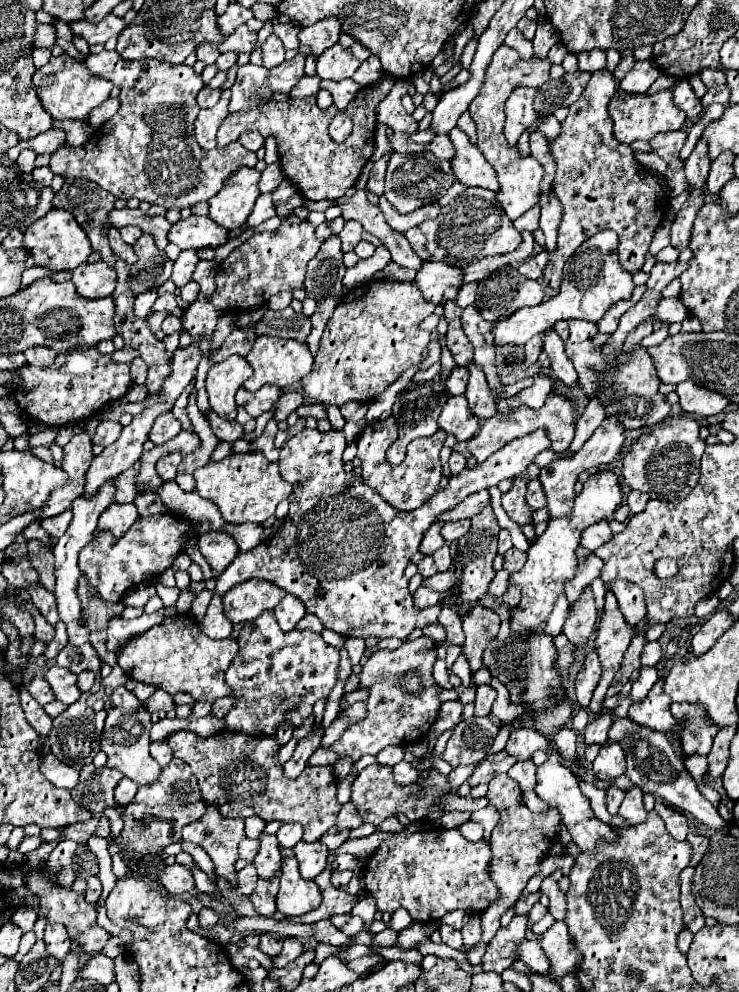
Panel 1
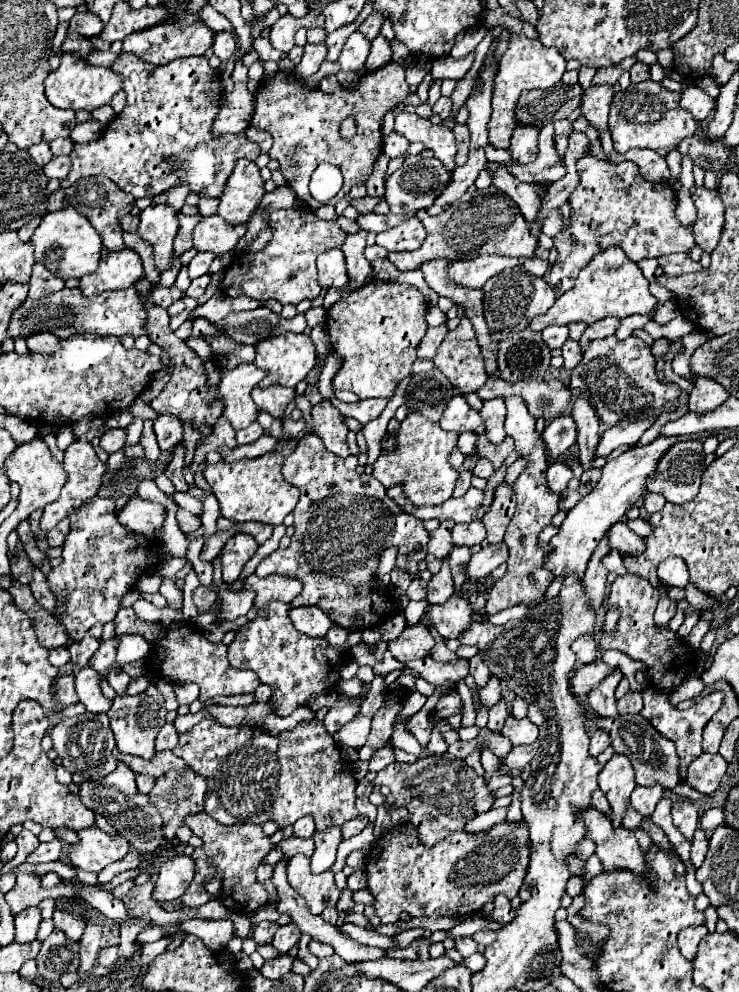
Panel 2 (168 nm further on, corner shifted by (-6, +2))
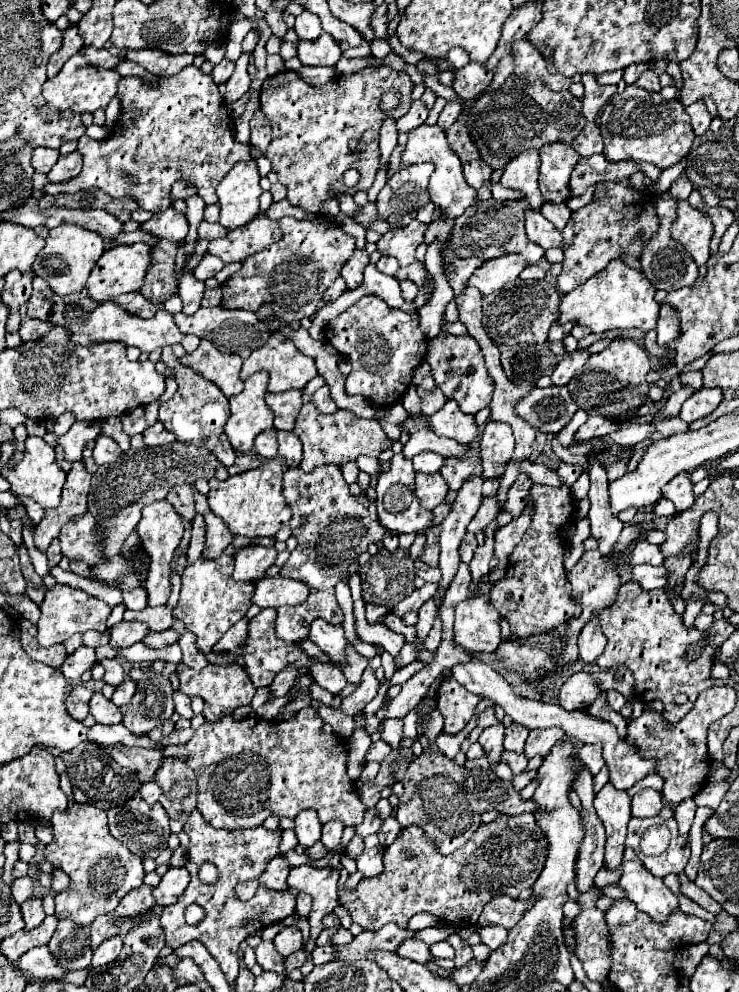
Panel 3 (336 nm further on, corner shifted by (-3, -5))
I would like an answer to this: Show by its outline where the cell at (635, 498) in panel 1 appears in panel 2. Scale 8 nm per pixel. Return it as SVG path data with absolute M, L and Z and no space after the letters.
M646 494L644 496L644 508L648 514L658 512L660 508L664 508L664 504L666 504L666 498L662 494Z

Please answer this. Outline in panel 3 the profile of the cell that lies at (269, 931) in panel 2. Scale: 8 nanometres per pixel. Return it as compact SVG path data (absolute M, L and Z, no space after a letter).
M261 941L255 949L255 955L257 955L257 963L265 971L275 971L275 973L287 975L287 971L283 969L283 957L277 953L277 949L271 941Z

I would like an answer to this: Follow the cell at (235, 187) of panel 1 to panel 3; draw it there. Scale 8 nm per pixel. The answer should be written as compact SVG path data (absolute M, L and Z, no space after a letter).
M255 161L235 163L217 187L221 205L219 223L225 229L237 229L259 213L259 171Z

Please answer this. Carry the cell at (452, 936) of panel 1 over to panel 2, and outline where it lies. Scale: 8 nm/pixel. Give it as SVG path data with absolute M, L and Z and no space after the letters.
M458 936L454 942L456 942L454 948L456 948L464 958L468 958L470 954L476 952L476 942L474 942L470 936Z

